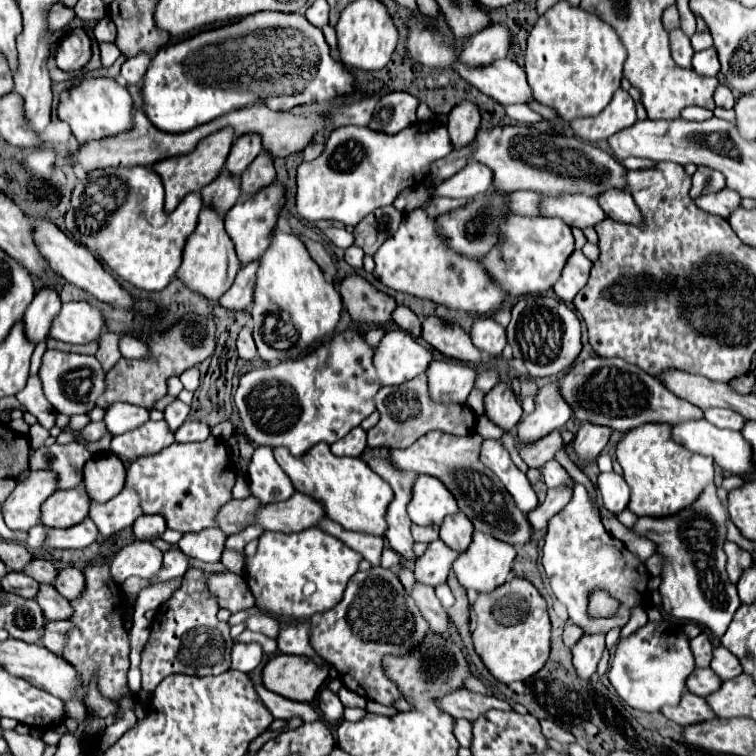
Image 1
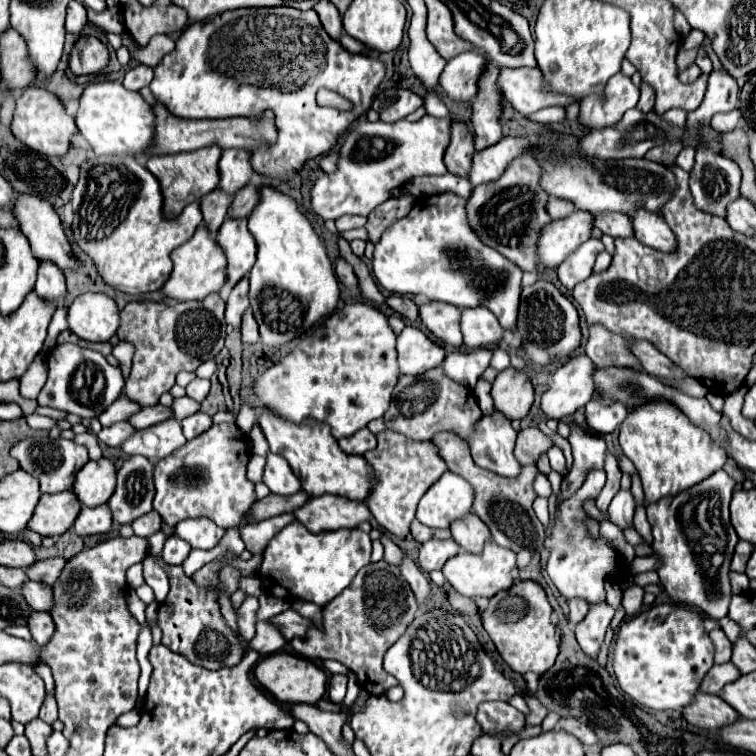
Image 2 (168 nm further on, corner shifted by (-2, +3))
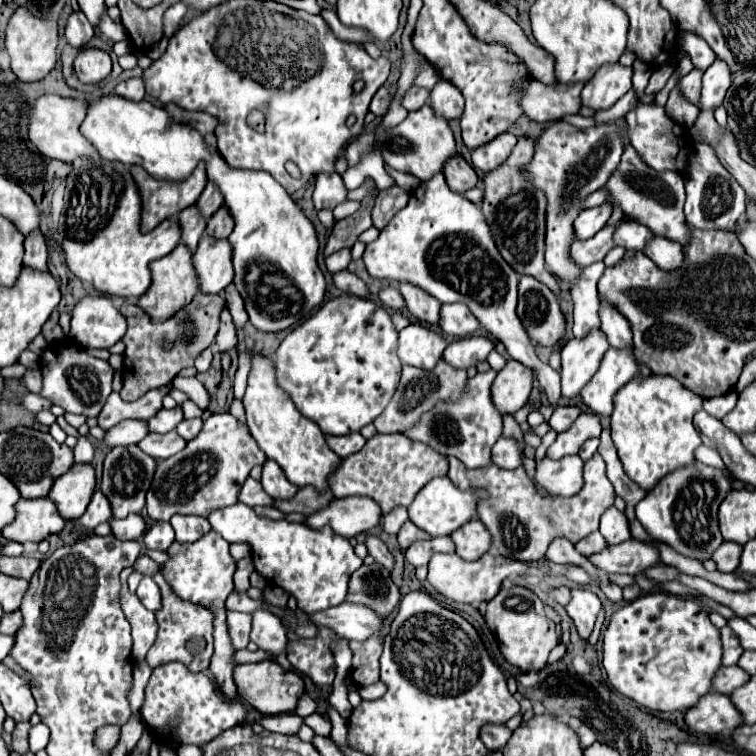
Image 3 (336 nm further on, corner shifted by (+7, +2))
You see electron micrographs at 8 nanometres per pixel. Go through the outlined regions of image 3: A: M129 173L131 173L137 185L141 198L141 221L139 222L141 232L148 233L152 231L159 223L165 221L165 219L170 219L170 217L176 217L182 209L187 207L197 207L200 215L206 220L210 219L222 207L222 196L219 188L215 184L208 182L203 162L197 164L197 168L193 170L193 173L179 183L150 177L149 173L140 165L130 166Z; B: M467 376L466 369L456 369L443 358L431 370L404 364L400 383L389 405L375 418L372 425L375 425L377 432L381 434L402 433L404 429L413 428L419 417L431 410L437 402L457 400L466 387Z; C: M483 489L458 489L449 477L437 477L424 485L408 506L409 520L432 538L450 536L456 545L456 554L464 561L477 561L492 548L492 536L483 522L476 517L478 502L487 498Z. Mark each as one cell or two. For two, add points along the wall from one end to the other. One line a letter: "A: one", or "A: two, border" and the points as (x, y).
A: two, border (208, 182), (196, 199), (194, 206)
B: one
C: two, border (475, 517), (459, 526), (449, 535)

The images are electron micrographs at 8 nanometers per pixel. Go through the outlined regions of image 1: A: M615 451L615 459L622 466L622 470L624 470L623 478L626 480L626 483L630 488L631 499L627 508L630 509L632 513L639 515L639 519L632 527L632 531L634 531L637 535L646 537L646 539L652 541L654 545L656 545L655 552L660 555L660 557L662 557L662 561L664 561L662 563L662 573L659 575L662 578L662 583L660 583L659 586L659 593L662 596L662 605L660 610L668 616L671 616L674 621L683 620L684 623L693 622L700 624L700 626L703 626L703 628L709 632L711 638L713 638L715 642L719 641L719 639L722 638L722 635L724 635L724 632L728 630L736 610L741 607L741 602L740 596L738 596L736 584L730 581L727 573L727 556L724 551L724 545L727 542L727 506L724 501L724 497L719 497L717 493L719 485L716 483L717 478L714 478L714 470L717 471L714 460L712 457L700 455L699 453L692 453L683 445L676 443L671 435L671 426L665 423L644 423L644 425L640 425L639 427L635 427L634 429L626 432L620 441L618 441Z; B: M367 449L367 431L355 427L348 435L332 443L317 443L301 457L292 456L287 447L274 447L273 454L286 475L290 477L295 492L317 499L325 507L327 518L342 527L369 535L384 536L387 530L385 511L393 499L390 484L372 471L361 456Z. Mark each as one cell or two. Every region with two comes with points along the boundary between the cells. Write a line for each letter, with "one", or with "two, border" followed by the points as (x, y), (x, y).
A: two, border (715, 482), (710, 482), (690, 504), (673, 514), (665, 517), (639, 517)
B: two, border (331, 446), (330, 450), (333, 454), (341, 457), (354, 456), (360, 458)

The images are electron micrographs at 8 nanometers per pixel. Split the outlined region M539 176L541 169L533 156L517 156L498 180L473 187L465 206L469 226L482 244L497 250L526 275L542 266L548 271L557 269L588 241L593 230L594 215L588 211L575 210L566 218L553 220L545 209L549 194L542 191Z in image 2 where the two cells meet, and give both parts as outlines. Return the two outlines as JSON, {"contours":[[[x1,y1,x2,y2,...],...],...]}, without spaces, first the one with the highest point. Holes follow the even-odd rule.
{"contours":[[[517,156,498,180,473,187,465,206,469,226,482,244,497,250,526,275,539,271,535,255,539,232,553,221,545,209,549,194,542,191,539,176,541,169,533,156]],[[575,210,566,218,553,220,539,232,535,255,538,268,558,268,566,258,576,252,590,238,594,215,591,212]]]}

